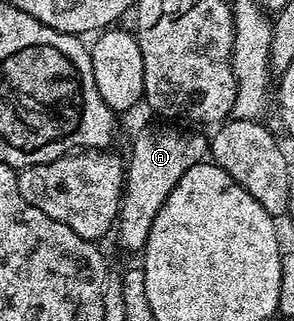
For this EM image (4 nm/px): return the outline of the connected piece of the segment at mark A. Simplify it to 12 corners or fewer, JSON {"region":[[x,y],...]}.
{"region":[[172,122],[137,134],[114,225],[143,249],[170,190],[210,152]]}

